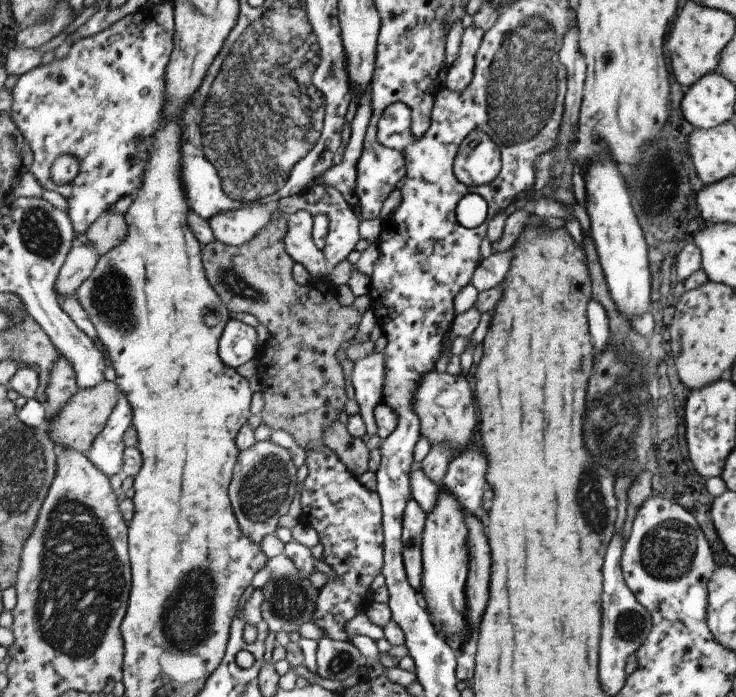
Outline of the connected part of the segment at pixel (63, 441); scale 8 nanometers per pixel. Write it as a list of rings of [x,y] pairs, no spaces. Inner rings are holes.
[[[104,380],[97,387],[80,389],[73,398],[69,399],[63,410],[47,424],[55,444],[61,448],[75,449],[87,454],[94,446],[95,439],[106,430],[110,416],[116,404],[119,404],[120,392],[118,384],[109,380]]]

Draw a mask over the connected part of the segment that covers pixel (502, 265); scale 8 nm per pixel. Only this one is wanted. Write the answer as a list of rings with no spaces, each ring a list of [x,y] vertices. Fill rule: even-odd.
[[[512,250],[483,258],[480,267],[475,271],[472,283],[479,292],[499,286],[499,282],[505,280],[513,262],[514,252]]]

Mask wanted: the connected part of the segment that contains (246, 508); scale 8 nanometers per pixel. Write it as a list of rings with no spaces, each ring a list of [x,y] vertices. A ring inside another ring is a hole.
[[[271,439],[258,440],[251,448],[240,451],[230,484],[230,497],[242,531],[257,544],[274,534],[279,518],[289,512],[295,494],[301,492],[302,486],[297,486],[297,469],[290,452]]]

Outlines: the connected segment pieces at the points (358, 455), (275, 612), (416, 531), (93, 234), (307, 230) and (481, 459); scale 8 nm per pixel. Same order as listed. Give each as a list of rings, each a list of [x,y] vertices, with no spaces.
[[[340,419],[324,430],[323,442],[339,455],[356,476],[370,470],[370,448],[359,437],[354,437]]]
[[[285,554],[270,559],[266,569],[271,572],[271,581],[262,588],[265,595],[262,604],[263,618],[270,626],[270,630],[275,633],[281,632],[281,630],[287,634],[297,632],[305,622],[312,622],[320,590],[308,581],[295,563]]]
[[[411,497],[403,515],[403,556],[409,582],[413,588],[417,589],[423,604],[424,597],[421,591],[424,571],[422,544],[427,517],[417,499]]]
[[[109,210],[103,213],[86,232],[86,236],[93,244],[99,256],[114,250],[127,238],[130,228],[125,214]]]
[[[301,210],[288,216],[286,236],[287,252],[312,274],[314,280],[328,279],[331,264],[325,253],[314,241],[314,216],[308,210]]]
[[[468,447],[453,457],[440,484],[441,488],[450,490],[467,511],[475,512],[479,518],[487,516],[487,510],[483,508],[487,466],[487,456],[481,450],[469,450]]]

